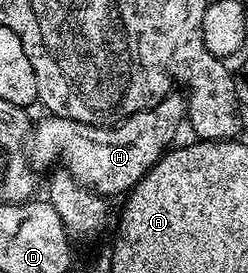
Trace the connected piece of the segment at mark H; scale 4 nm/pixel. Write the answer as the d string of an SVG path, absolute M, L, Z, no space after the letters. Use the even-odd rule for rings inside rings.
M173 92L158 104L142 112L134 112L134 116L123 118L119 124L110 126L91 126L65 118L44 116L31 131L30 157L37 167L51 167L56 164L51 162L61 158L64 161L61 162L63 169L69 170L83 186L105 196L124 196L177 141L176 129L180 121L185 121L187 113L185 95Z

